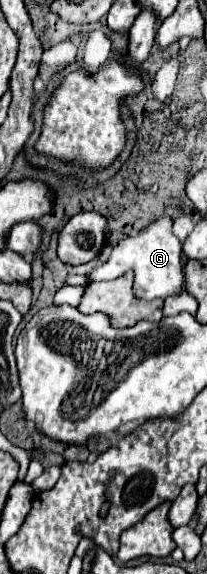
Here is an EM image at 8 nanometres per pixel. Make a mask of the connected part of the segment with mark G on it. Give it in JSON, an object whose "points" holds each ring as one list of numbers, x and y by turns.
{"points":[[159,218,157,222,149,224,147,228,143,228,137,236,133,238,123,238,113,250,111,256,105,264,97,266,91,272,91,280,89,282,99,282,99,280,113,280,119,278,125,272,133,272,135,274,135,282,133,282,133,292,137,298,143,300,155,300,155,298,169,298,169,296,177,296,183,290,185,278,183,278,183,264,181,264,181,242,177,240,177,236,171,232,171,218]]}

